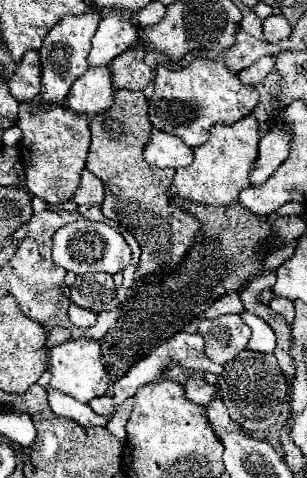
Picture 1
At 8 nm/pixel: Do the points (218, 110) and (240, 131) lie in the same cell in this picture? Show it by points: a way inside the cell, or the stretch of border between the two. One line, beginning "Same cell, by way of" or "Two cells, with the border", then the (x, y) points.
Two cells, with the border (193, 149), (198, 148), (208, 140), (209, 130), (215, 124), (234, 124), (253, 111)

